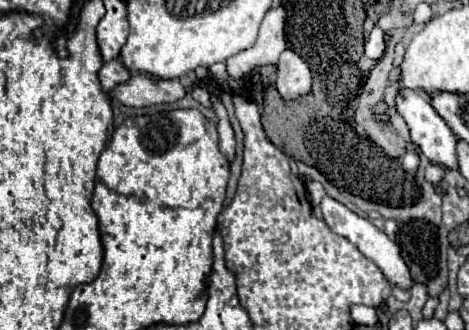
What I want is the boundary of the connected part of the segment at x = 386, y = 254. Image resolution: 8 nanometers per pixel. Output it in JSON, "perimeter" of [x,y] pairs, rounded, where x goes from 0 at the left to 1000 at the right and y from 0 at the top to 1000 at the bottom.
{"perimeter":[[[689,597],[689,609],[684,609],[684,639],[689,639],[689,664],[693,664],[693,676],[701,682],[701,694],[706,694],[710,706],[719,706],[719,712],[744,724],[748,736],[757,736],[757,742],[765,748],[765,761],[770,761],[783,785],[791,785],[791,791],[821,827],[821,839],[825,839],[834,858],[851,864],[855,876],[872,876],[872,870],[881,864],[881,845],[876,845],[876,833],[872,833],[872,815],[868,815],[868,803],[864,803],[864,791],[859,791],[859,779],[855,779],[855,755],[851,755],[812,694],[804,694],[787,664],[774,664],[774,658],[757,652],[757,645],[744,639],[731,615],[723,615],[723,609],[706,603],[706,597]]]}

